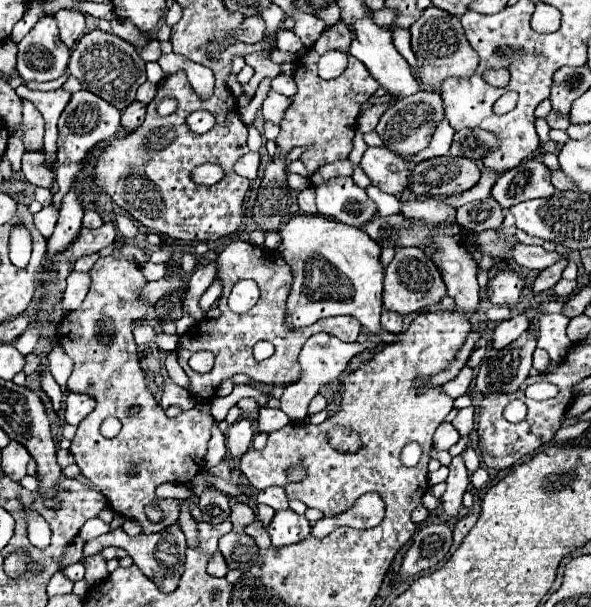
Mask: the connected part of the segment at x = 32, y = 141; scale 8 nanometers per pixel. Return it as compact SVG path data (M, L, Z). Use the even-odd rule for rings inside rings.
M23 100L23 122L25 122L25 134L27 134L27 142L25 146L31 148L39 148L43 144L43 118L41 114L35 110L35 106L31 106L31 102Z

